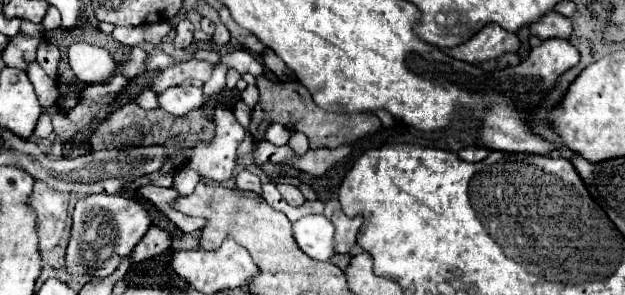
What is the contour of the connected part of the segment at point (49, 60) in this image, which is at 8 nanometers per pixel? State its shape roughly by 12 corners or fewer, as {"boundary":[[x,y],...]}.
{"boundary":[[42,41],[38,61],[44,71],[56,79],[60,51],[56,45]]}

